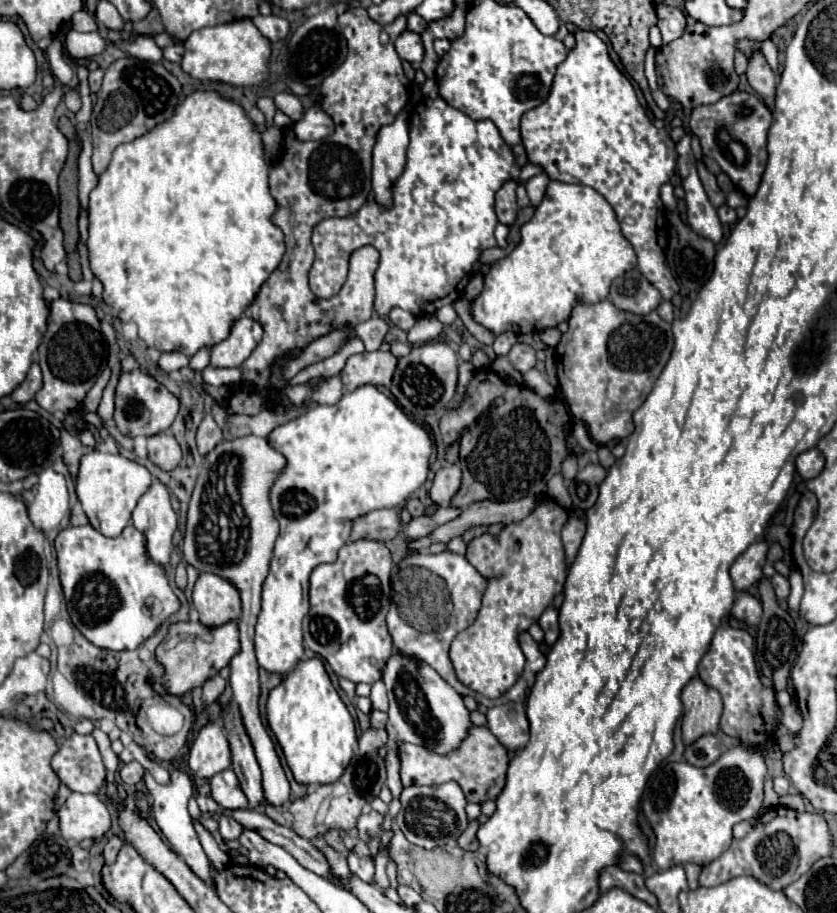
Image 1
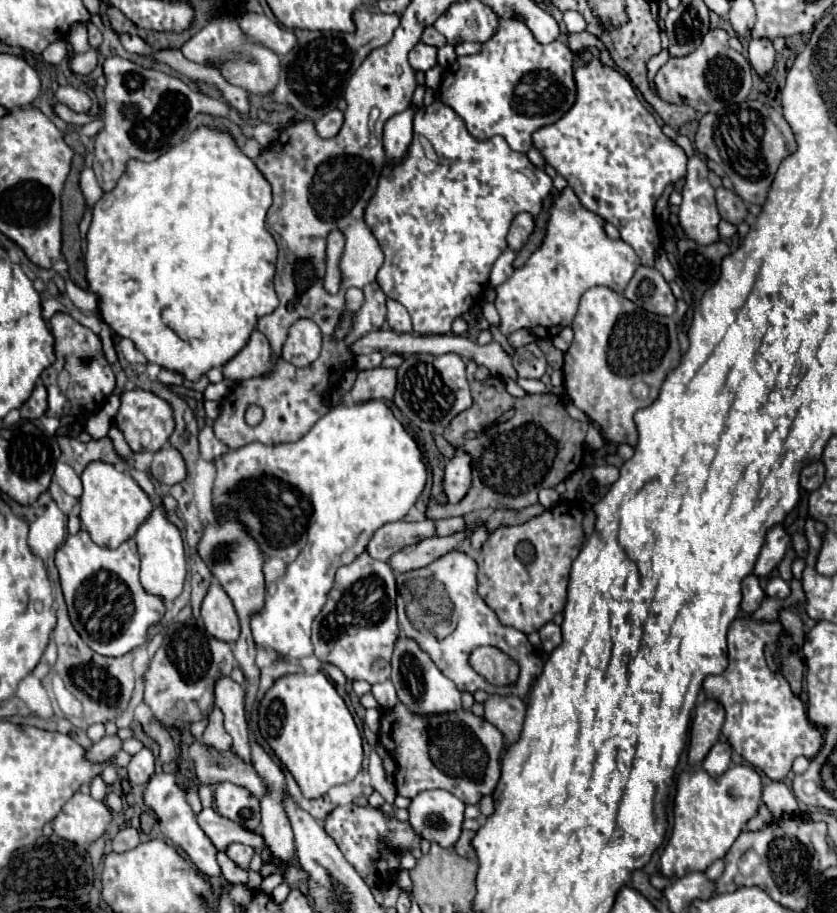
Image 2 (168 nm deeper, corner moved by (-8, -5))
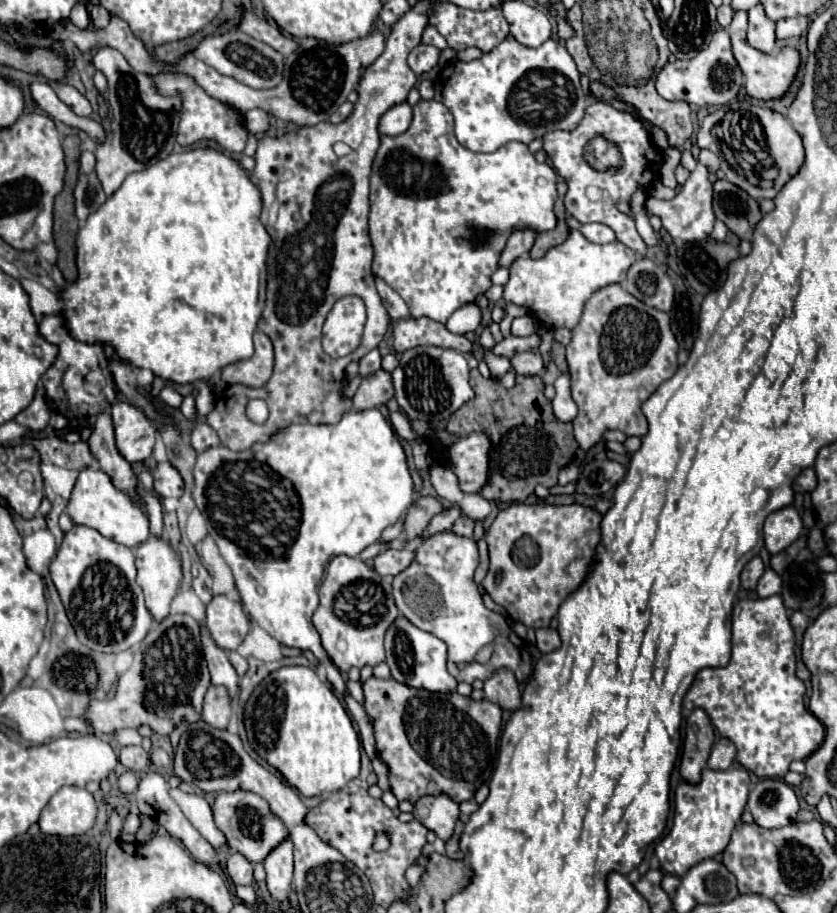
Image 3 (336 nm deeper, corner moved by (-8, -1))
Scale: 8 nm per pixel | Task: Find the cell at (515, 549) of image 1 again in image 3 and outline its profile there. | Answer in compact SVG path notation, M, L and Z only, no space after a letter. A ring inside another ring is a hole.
M572 503L572 505L510 505L498 513L490 529L484 533L490 551L490 569L484 579L486 593L502 605L512 619L524 623L526 627L540 629L548 627L552 617L558 613L560 603L574 593L586 579L596 547L600 545L600 521L602 515L596 509ZM502 571L502 581L496 585L494 575Z

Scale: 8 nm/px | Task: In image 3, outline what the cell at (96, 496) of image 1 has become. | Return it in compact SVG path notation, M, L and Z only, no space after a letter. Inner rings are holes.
M90 469L80 471L76 485L72 489L70 501L68 501L68 515L76 525L92 527L92 529L100 531L106 539L112 539L130 549L138 547L140 543L144 543L150 537L146 513L142 509L138 509L122 491L118 491L112 485L110 477L106 477L106 473L102 473L102 471L90 471Z

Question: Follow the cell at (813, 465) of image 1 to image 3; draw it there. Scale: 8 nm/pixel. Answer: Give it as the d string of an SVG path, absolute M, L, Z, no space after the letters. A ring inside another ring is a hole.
M804 469L804 471L796 477L796 481L794 481L792 489L794 489L796 493L806 493L806 491L812 491L812 489L814 489L814 485L816 485L814 469Z

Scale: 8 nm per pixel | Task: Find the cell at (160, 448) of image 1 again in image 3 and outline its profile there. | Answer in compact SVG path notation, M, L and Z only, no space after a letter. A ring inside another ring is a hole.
M168 461L158 463L154 467L154 491L158 497L176 497L176 499L180 499L184 491L180 473Z

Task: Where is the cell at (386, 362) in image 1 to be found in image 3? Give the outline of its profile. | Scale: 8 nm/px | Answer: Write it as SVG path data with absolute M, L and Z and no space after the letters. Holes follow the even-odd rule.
M380 369L378 373L366 377L360 383L356 395L352 397L354 411L364 411L364 409L378 407L382 403L388 403L392 397L394 397L392 377L390 377L390 373L386 373L384 369Z

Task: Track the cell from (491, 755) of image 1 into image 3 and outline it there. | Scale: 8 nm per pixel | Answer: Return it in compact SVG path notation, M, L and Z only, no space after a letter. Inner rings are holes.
M376 677L362 681L362 691L364 691L362 707L374 727L376 751L378 757L388 765L390 789L398 797L398 801L406 799L410 803L416 803L420 797L440 795L442 791L452 801L462 803L472 799L482 783L490 781L498 757L498 737L502 727L500 705L488 699L474 701L472 697L464 697L456 691L432 693L426 689L408 687L394 679L376 679Z

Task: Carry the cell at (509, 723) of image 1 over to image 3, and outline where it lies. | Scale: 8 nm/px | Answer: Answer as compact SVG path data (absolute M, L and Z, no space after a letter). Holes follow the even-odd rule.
M510 669L494 671L494 675L484 681L484 693L488 701L494 701L508 711L518 709L518 705L522 703L518 681Z

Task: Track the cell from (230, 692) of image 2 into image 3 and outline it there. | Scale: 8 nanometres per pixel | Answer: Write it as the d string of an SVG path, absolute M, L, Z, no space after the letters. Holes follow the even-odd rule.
M200 625L200 637L202 637L202 651L204 651L204 659L208 663L210 675L212 675L212 683L214 685L226 685L228 693L234 695L238 691L238 673L234 671L232 663L228 661L226 651L222 651L210 637L208 629L204 625Z

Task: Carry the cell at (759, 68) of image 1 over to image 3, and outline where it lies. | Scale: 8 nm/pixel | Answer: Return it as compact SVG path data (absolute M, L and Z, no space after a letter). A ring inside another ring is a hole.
M760 3L748 11L748 43L754 49L762 49L762 53L774 51L774 27L774 21L766 17L764 7Z

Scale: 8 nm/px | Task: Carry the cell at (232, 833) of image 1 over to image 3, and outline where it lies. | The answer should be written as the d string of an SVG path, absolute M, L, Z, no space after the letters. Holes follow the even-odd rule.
M232 853L228 857L226 871L228 871L232 883L236 883L236 885L252 885L254 883L252 865L244 857L238 857L238 853Z

